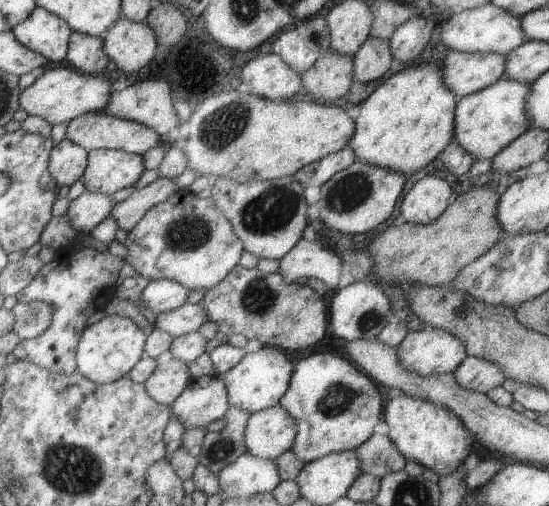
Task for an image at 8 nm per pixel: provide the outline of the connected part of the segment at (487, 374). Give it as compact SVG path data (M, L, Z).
M470 355L460 366L457 366L454 374L462 388L484 394L506 380L497 364Z

